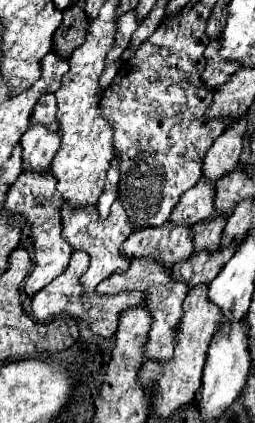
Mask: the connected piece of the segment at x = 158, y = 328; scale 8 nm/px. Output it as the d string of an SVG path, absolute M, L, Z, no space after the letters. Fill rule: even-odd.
M144 257L144 259L134 259L130 267L124 273L116 273L108 279L104 279L98 287L98 295L116 295L122 291L140 291L144 295L144 307L152 313L152 325L148 333L148 341L144 343L144 359L158 361L158 363L168 363L172 359L172 347L176 343L176 325L180 323L182 317L182 301L188 293L188 287L184 283L176 283L172 275L168 275L154 259Z

